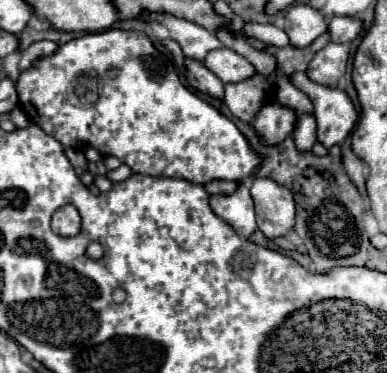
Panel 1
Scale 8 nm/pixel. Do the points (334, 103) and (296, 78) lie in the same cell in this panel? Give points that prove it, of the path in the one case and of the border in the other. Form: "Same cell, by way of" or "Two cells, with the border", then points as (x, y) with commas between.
Same cell, by way of (316, 90)

